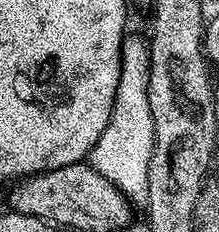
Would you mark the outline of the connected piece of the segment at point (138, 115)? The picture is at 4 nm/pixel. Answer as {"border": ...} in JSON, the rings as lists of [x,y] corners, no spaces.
{"border":[[[125,36],[120,52],[120,82],[106,131],[94,143],[90,154],[92,168],[98,170],[129,202],[147,206],[150,155],[154,151],[154,115],[150,115],[148,80],[150,79],[149,42],[140,37]]]}

